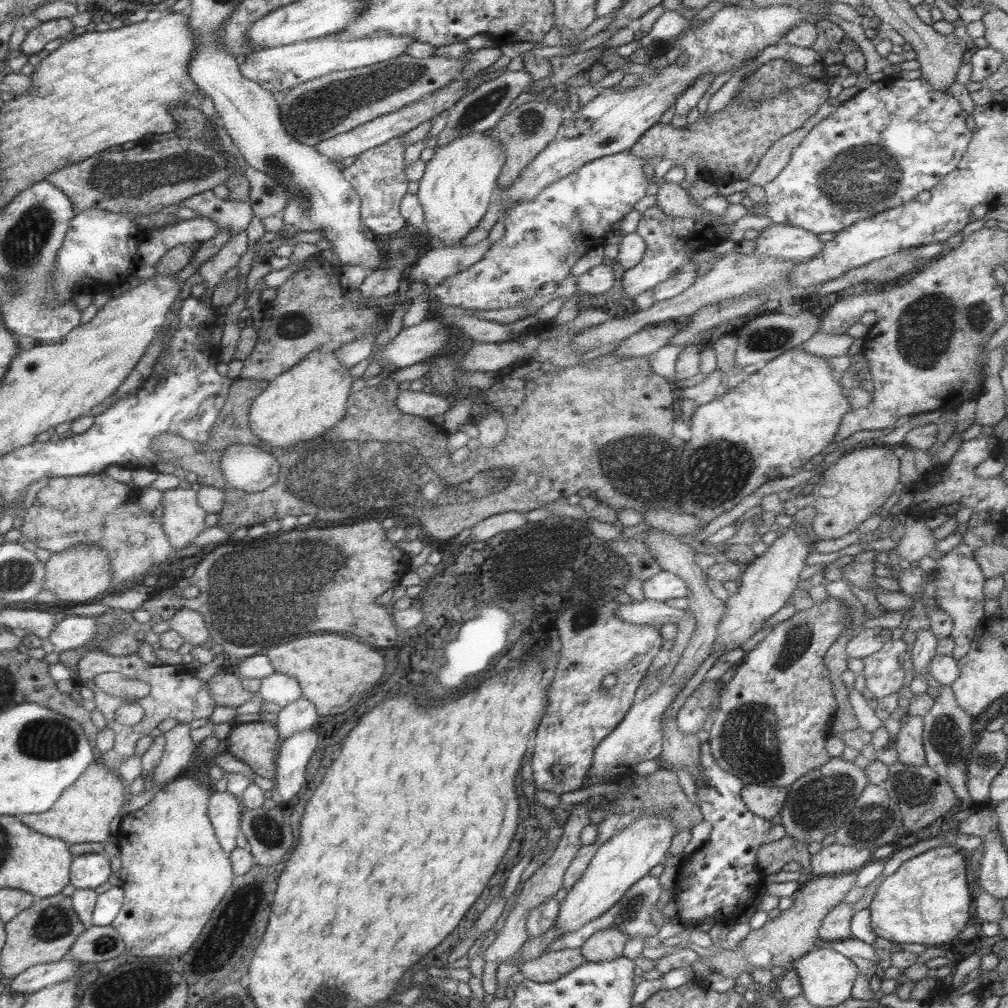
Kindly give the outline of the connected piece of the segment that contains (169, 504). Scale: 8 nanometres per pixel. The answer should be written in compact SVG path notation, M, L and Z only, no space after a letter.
M191 487L163 491L158 504L163 512L160 524L174 550L191 545L197 534L206 528L203 518L207 512L197 504L196 491Z

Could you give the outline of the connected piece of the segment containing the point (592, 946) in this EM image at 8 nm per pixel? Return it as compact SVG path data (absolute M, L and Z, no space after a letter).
M607 927L589 936L580 946L580 953L587 962L613 960L621 956L623 944L627 940L628 936L623 931L615 927Z

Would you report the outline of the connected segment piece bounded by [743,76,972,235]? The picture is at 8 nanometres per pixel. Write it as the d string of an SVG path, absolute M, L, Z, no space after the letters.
M878 76L872 78L872 83L867 88L861 89L849 100L840 103L832 113L829 113L823 120L815 124L805 135L805 138L793 149L789 162L779 171L779 174L762 186L765 191L765 203L761 204L759 202L759 204L755 204L751 208L744 209L743 212L749 215L765 216L765 218L771 220L772 224L790 225L819 235L840 232L843 228L853 225L857 220L864 220L873 217L879 212L889 210L889 208L893 209L914 201L919 192L929 191L930 188L933 188L933 185L937 184L942 176L951 172L956 167L959 159L962 158L962 154L966 151L972 135L972 130L967 129L965 125L966 115L966 112L962 110L958 100L953 95L934 90L921 76L913 80L904 80L900 76Z

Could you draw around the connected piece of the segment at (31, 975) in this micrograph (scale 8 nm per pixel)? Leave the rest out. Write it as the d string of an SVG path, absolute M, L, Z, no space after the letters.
M56 960L55 962L34 964L33 967L16 974L6 986L8 991L28 995L72 977L83 966L76 960Z

